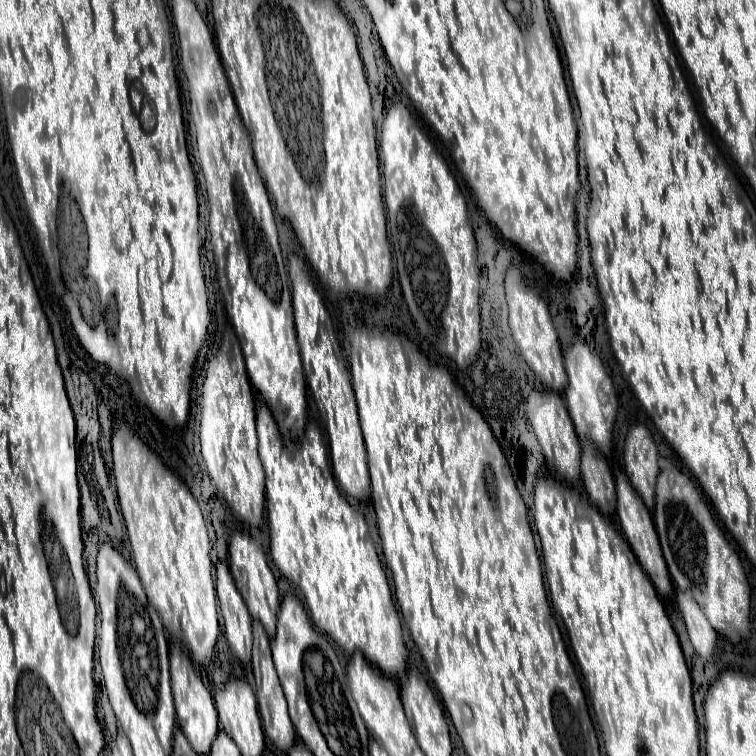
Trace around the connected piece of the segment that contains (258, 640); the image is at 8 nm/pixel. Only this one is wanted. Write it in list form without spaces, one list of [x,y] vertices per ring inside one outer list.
[[[257,619],[253,621],[253,673],[255,673],[255,695],[257,695],[257,703],[259,703],[259,715],[261,715],[263,731],[279,749],[287,751],[297,739],[295,737],[295,727],[293,727],[293,723],[289,719],[287,701],[285,701],[277,671],[275,671],[275,665],[273,665],[267,631],[263,629],[263,625]]]

